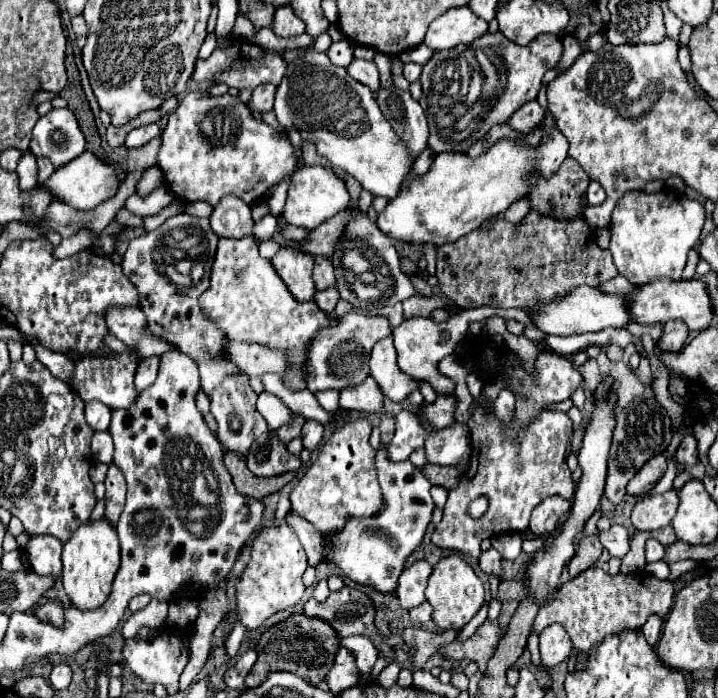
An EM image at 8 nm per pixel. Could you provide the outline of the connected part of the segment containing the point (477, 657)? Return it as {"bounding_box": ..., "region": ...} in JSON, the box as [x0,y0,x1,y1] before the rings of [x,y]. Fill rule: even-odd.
{"bounding_box":[439,620,499,674],"region":[[[485,620],[469,640],[465,640],[461,644],[457,644],[457,642],[447,644],[439,652],[445,658],[455,658],[455,660],[467,658],[467,660],[473,660],[480,672],[485,674],[487,660],[493,656],[497,642],[499,642],[499,624]]]}

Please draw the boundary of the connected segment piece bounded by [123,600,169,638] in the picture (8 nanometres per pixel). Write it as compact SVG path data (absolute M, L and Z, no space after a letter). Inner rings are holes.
M151 600L151 604L145 610L139 610L131 614L131 618L123 626L123 638L133 638L139 634L141 628L157 628L167 620L169 604L161 600Z

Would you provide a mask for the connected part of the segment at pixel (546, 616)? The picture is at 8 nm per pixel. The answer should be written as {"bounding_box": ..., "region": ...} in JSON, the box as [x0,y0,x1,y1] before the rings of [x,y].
{"bounding_box":[533,566,673,652],"region":[[[591,566],[581,576],[561,584],[555,600],[539,608],[533,622],[533,630],[543,630],[551,622],[559,622],[571,636],[577,652],[589,652],[603,642],[607,634],[617,634],[625,628],[641,628],[649,614],[669,614],[673,604],[673,586],[669,580],[659,580],[649,572],[641,572],[641,578],[631,574],[607,574],[605,570]]]}

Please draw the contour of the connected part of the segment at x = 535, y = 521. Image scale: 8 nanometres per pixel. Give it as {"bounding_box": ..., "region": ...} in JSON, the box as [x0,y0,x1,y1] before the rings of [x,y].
{"bounding_box":[529,496,569,534],"region":[[[553,496],[553,498],[549,498],[549,500],[543,500],[535,510],[533,510],[533,516],[531,516],[531,524],[529,524],[529,530],[533,532],[533,534],[551,534],[555,528],[557,528],[557,524],[559,524],[559,520],[561,520],[561,516],[565,516],[567,512],[569,512],[569,500],[565,500],[565,498],[561,498],[561,496]]]}

